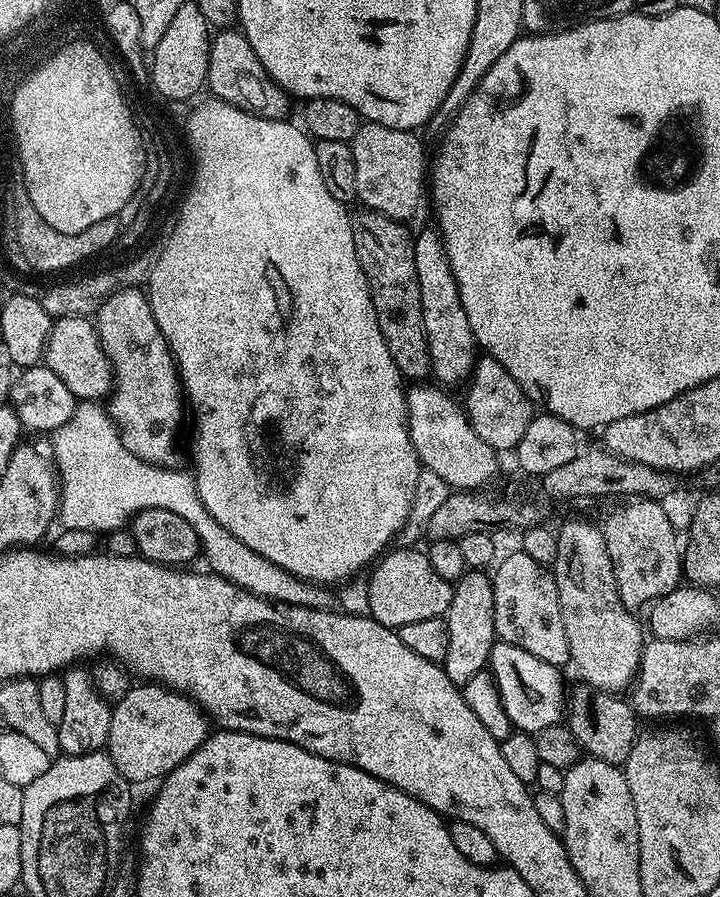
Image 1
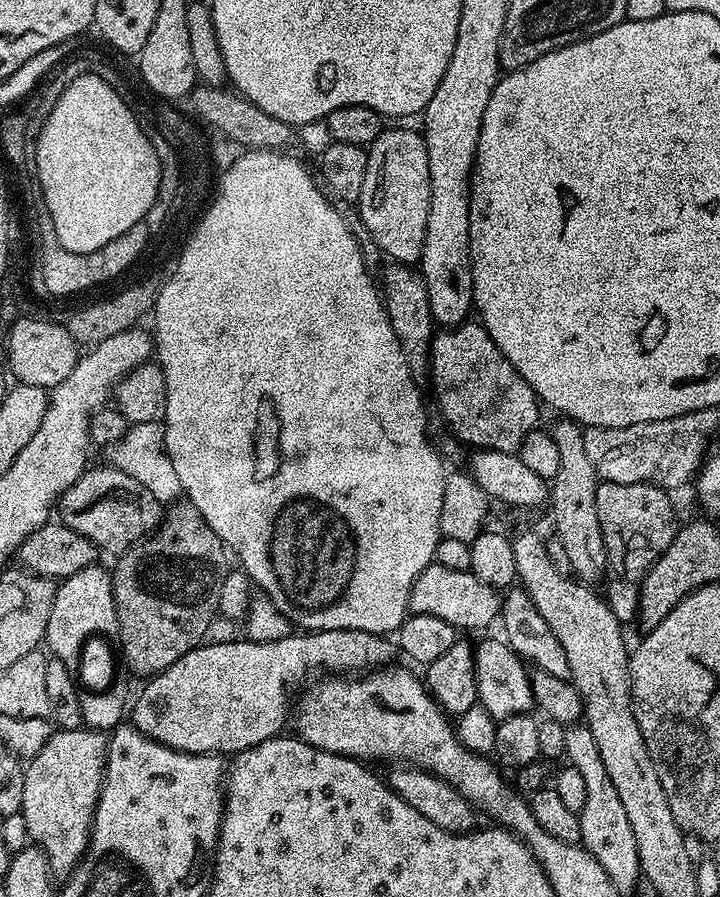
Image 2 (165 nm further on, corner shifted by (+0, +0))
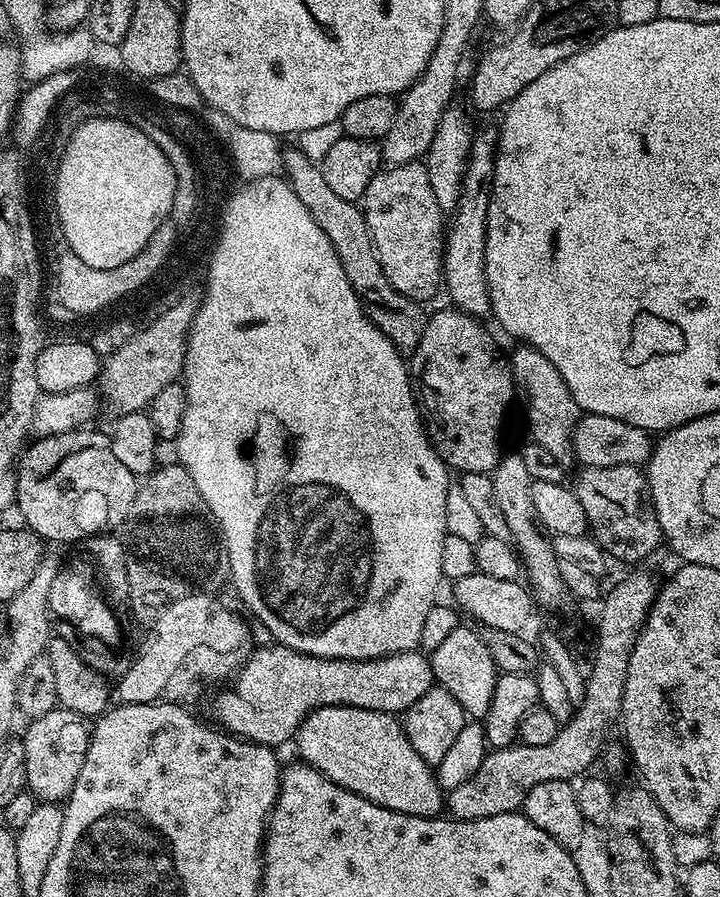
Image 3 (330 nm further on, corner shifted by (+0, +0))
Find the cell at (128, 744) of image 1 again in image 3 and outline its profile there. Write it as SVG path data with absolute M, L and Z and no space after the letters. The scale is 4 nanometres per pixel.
M272 642L269 643L269 645L269 648L257 647L255 651L249 655L248 659L240 665L240 671L235 673L234 679L227 685L229 688L226 689L225 692L218 693L212 700L212 716L217 720L213 721L215 721L223 731L230 732L232 735L241 737L245 740L251 740L253 744L277 746L276 744L284 744L287 740L289 743L289 741L295 737L297 730L299 730L300 723L303 722L314 710L325 708L326 706L354 706L355 708L361 708L362 710L378 710L379 712L403 714L407 712L410 706L414 706L414 702L418 702L418 698L422 698L422 694L426 694L426 690L430 690L434 686L432 661L420 650L399 652L398 654L390 654L389 656L374 658L373 660L331 660L330 658L318 658L317 656L306 654L305 652L292 650L285 644Z

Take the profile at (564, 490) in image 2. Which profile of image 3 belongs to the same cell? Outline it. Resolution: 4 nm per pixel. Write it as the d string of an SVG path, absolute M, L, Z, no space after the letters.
M526 343L516 347L520 348L510 352L512 381L516 383L519 407L520 404L524 407L524 416L528 419L528 432L532 435L529 437L535 443L546 446L546 450L550 450L550 454L554 454L560 464L571 465L570 462L574 460L572 435L581 418L581 410L574 402L562 374L554 370L554 362L550 362L546 354Z

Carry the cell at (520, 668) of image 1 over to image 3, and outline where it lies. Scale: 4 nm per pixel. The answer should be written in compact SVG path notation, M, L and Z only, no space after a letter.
M461 626L454 629L439 644L438 650L431 652L430 659L435 683L454 694L465 717L480 722L483 721L486 710L490 710L490 698L494 698L498 669L494 666L494 658L490 658L490 650L486 650L486 642L482 642L479 631L472 628Z

